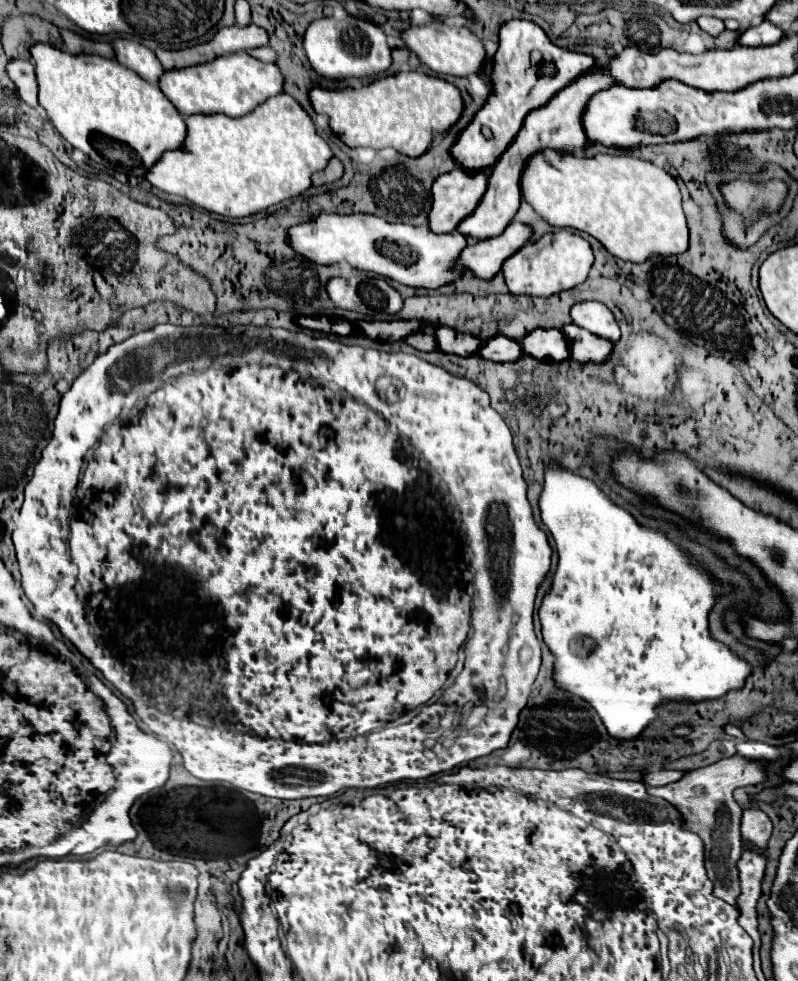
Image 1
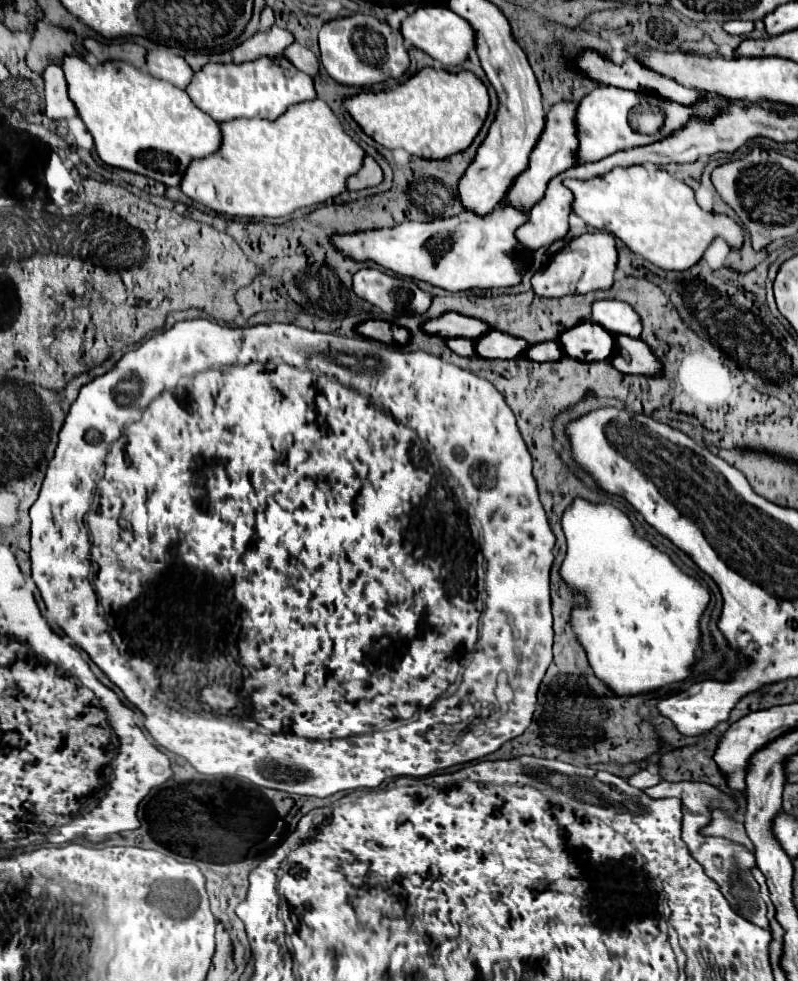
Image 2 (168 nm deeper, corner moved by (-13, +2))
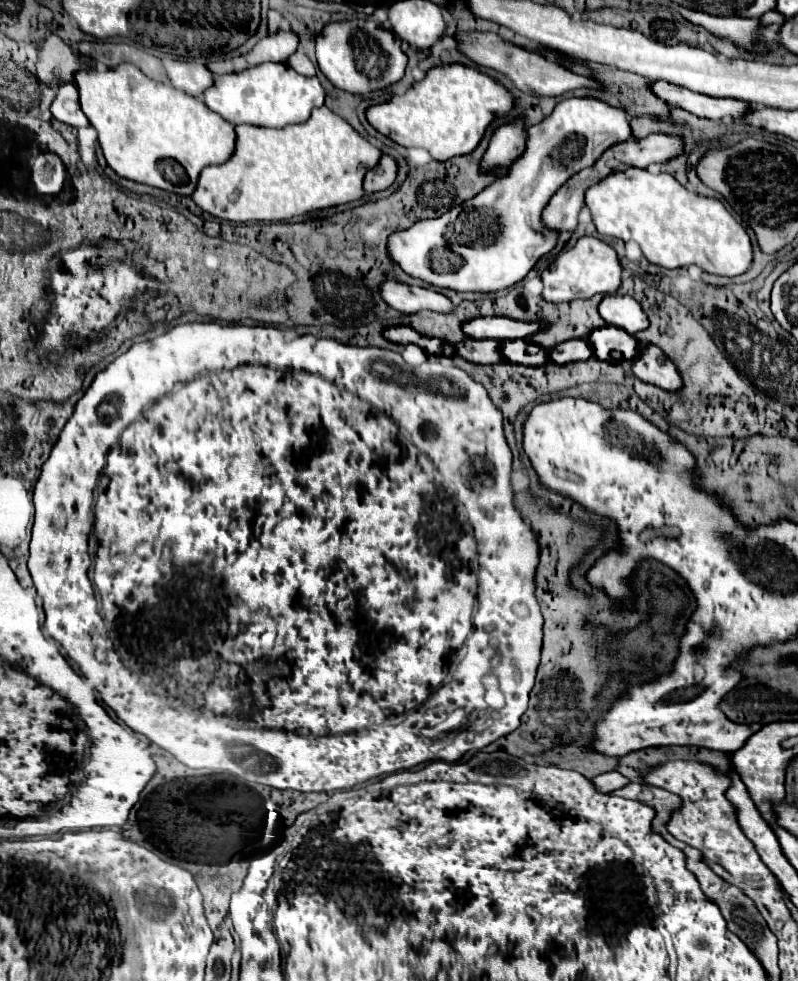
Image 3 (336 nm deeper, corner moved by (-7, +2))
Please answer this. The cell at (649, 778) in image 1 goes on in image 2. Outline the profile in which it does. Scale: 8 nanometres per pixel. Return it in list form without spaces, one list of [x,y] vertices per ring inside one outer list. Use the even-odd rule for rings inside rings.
[[[639,770],[637,774],[633,774],[633,776],[629,776],[627,778],[627,782],[631,784],[631,786],[635,786],[635,788],[641,788],[641,790],[645,790],[645,788],[649,788],[649,786],[653,786],[653,784],[659,784],[659,774],[655,774],[653,770],[649,772],[649,770]]]

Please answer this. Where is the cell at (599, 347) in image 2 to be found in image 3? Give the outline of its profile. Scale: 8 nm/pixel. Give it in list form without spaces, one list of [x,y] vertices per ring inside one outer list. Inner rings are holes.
[[[615,326],[595,328],[595,332],[587,336],[587,344],[591,344],[597,360],[607,360],[609,364],[633,360],[639,354],[639,342]]]

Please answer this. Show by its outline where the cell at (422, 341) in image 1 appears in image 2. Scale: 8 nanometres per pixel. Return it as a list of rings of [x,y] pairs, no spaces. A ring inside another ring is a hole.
[[[449,338],[449,340],[447,340],[447,346],[449,346],[455,354],[459,354],[459,356],[467,356],[467,358],[477,356],[477,352],[475,352],[475,342],[469,340],[469,338]]]

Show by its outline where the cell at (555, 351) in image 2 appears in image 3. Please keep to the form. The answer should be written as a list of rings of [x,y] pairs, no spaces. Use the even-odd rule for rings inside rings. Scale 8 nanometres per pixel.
[[[567,340],[549,350],[549,360],[557,364],[587,360],[587,358],[591,358],[591,346],[585,340]]]

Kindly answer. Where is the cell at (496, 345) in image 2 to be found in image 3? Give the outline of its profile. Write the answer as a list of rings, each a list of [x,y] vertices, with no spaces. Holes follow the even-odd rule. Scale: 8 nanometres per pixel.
[[[507,340],[501,344],[503,344],[503,358],[511,360],[515,364],[539,366],[549,360],[547,350],[537,344],[531,344],[529,340]]]

